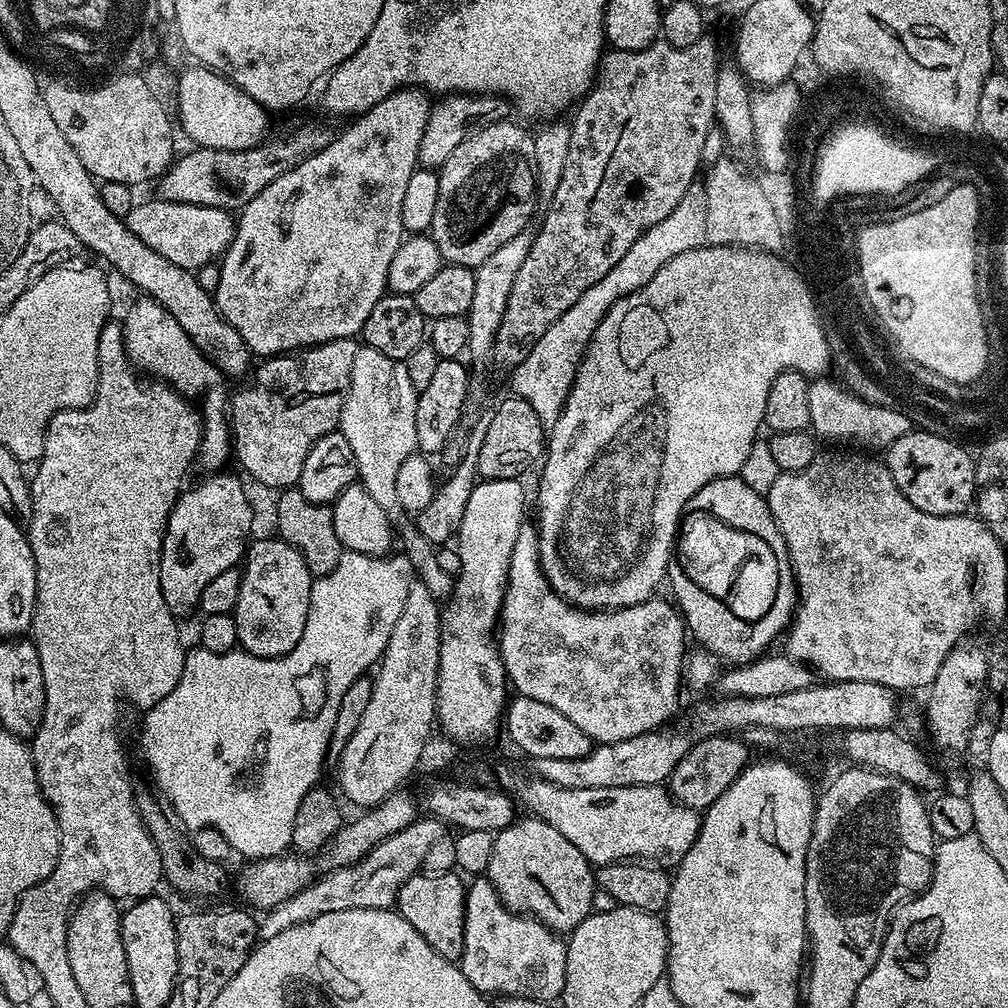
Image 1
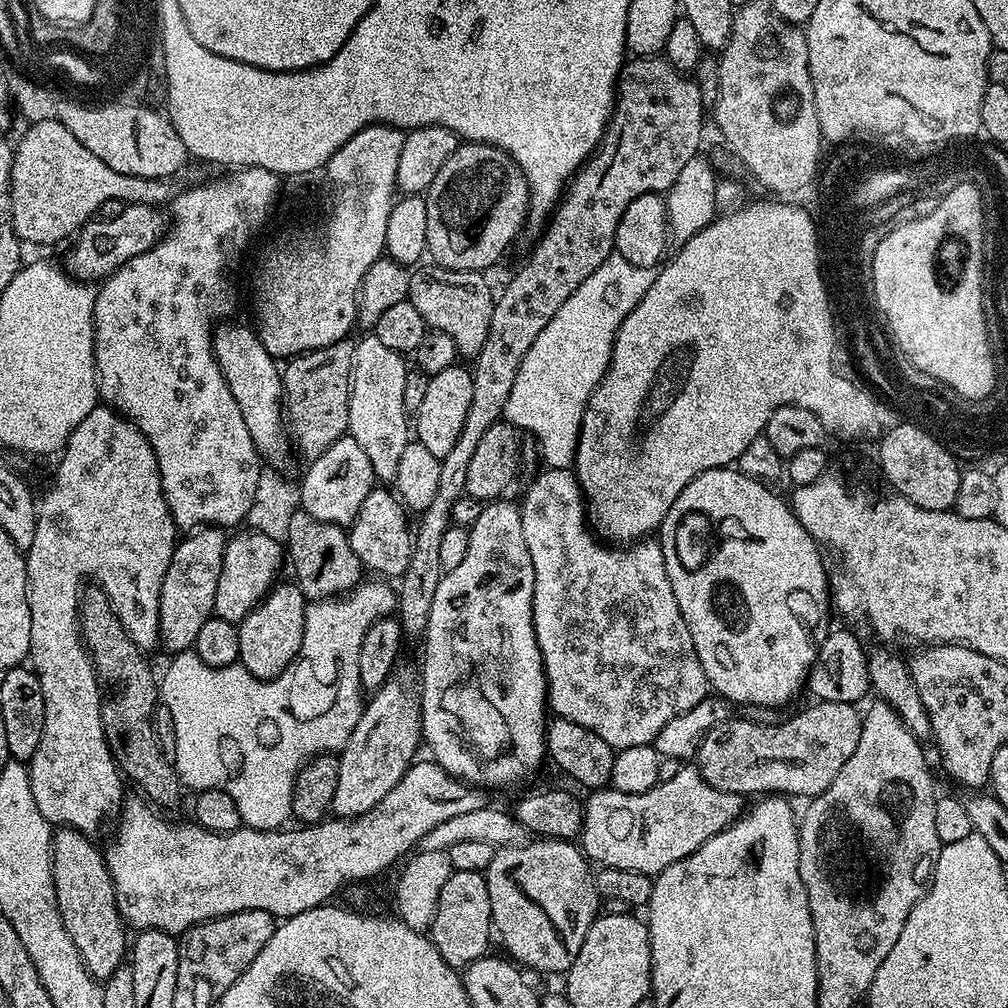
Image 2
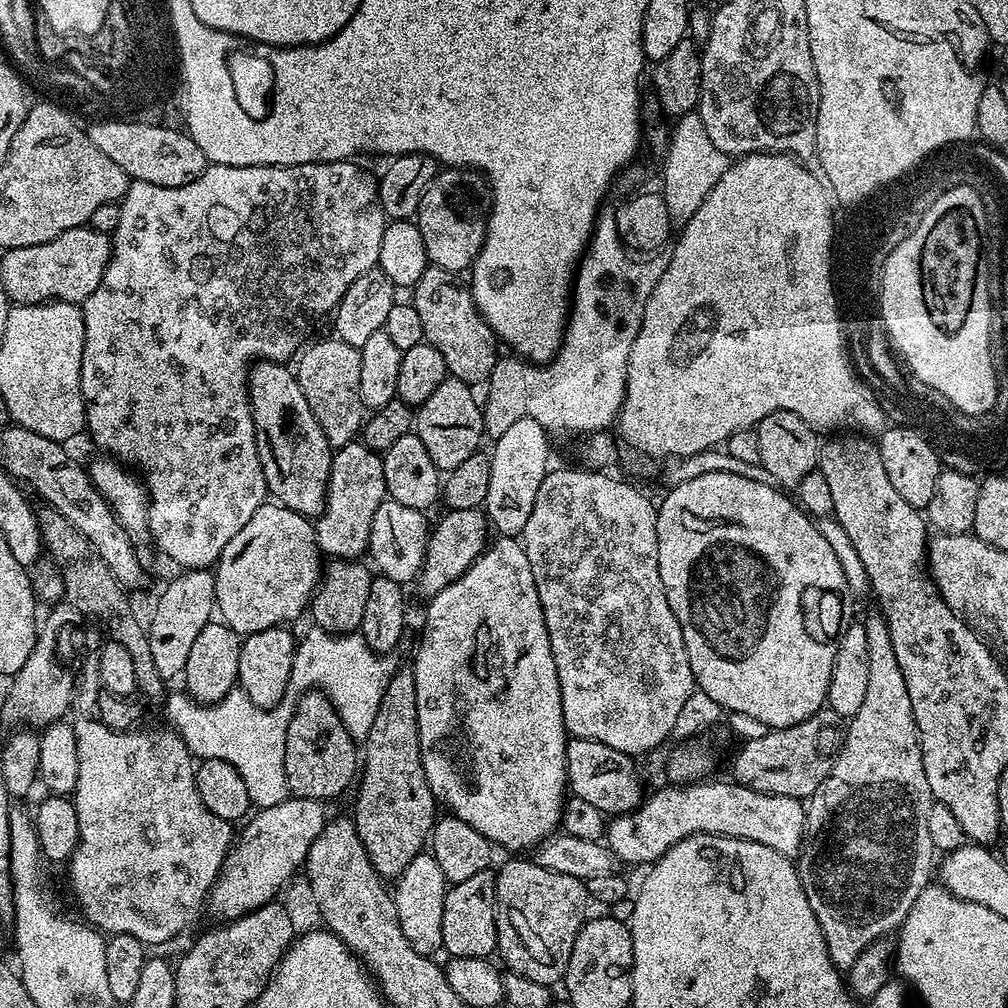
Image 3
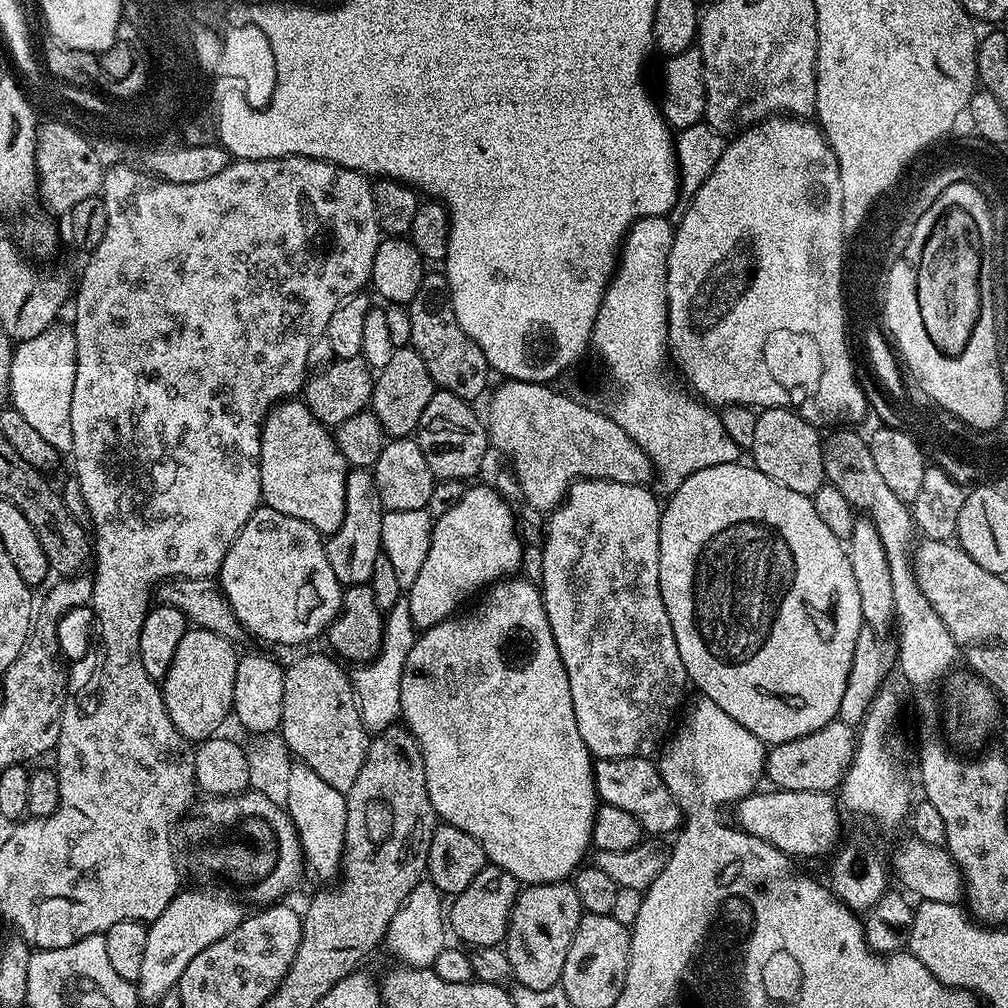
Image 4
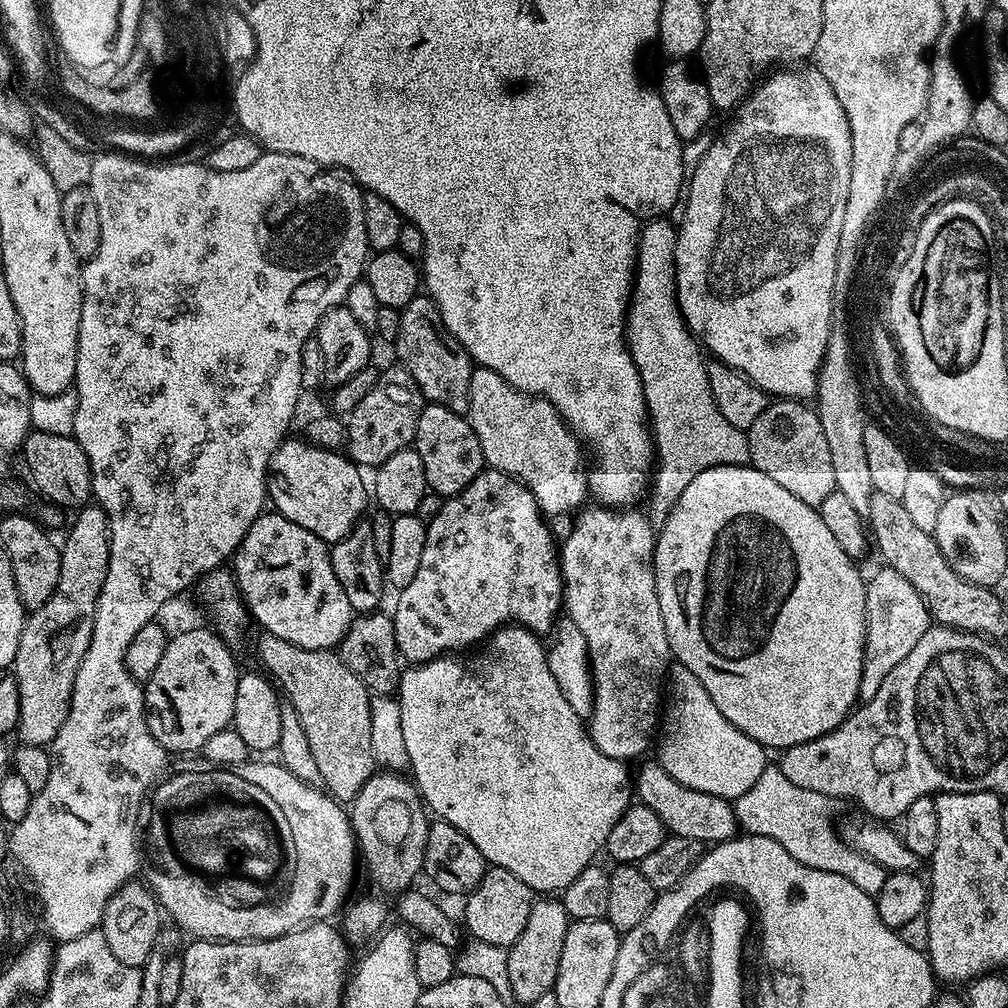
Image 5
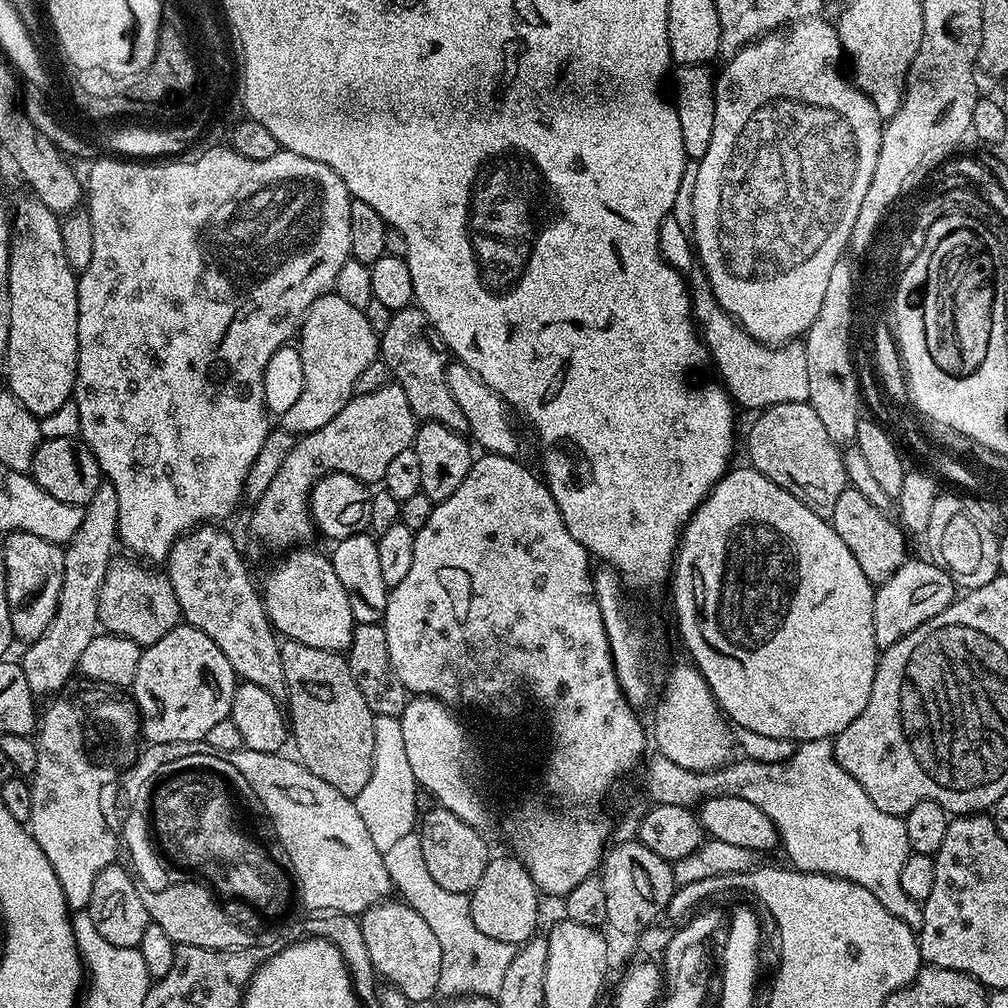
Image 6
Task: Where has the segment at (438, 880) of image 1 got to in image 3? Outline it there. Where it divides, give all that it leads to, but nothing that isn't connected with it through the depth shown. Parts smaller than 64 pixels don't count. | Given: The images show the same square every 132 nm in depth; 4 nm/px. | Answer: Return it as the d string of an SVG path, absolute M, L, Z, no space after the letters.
M489 870L473 874L466 882L451 885L442 906L443 951L449 957L488 958L497 951L496 941L496 872Z

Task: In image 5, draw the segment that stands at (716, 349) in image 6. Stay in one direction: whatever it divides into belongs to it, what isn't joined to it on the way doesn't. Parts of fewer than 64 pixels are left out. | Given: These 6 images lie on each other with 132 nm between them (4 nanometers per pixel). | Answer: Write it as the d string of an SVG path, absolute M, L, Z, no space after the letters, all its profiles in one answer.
M652 218L647 221L649 224L639 229L638 243L636 245L636 270L634 273L634 283L628 302L628 319L626 321L626 339L628 342L628 353L632 356L634 366L638 370L638 378L642 382L644 391L644 406L646 409L647 419L650 421L650 431L652 434L652 447L654 449L654 471L650 477L650 491L646 496L646 515L653 529L658 530L666 522L670 510L682 498L682 490L702 474L702 470L710 470L714 466L745 466L750 461L750 446L748 445L748 433L745 431L766 410L770 403L768 393L763 392L757 384L751 384L740 372L735 372L730 366L716 362L713 363L712 380L708 377L708 368L704 365L705 353L698 343L691 330L686 326L686 322L680 313L680 307L676 301L676 230L677 225L668 221L668 218Z

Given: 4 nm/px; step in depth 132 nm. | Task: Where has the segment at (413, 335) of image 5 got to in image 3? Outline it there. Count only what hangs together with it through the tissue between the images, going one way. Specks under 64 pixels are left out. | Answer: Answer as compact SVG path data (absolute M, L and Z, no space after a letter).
M430 266L422 278L418 278L415 288L411 289L410 302L422 317L426 343L442 354L448 376L469 386L483 385L491 376L498 359L498 337L482 318L472 297L471 287L460 280L463 279L455 272Z

